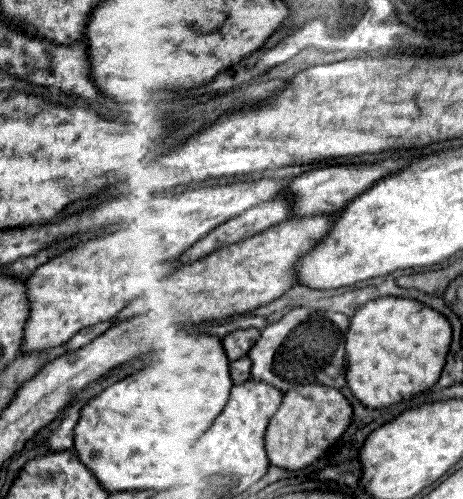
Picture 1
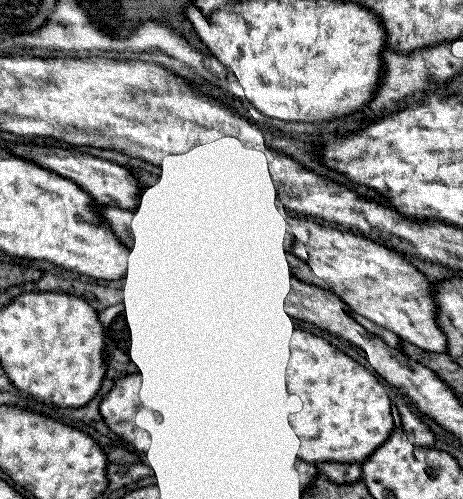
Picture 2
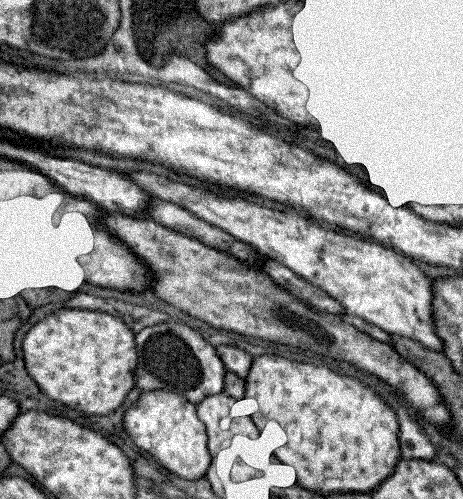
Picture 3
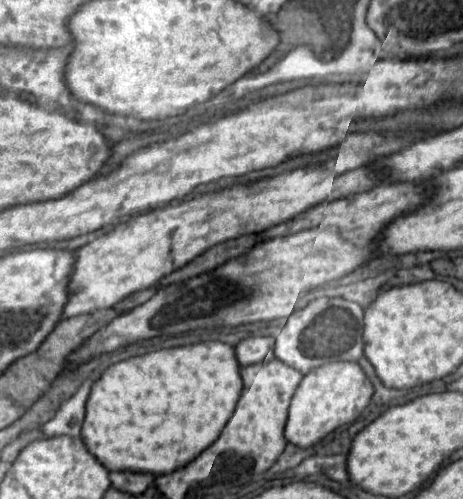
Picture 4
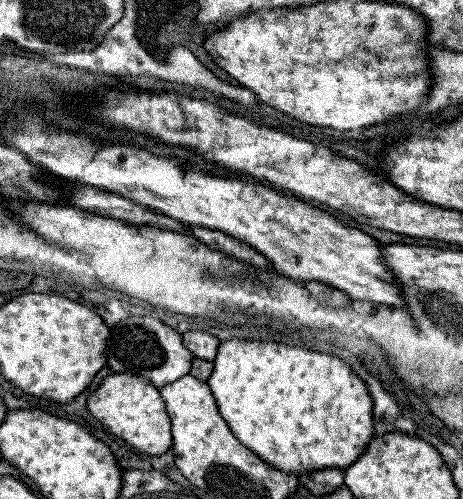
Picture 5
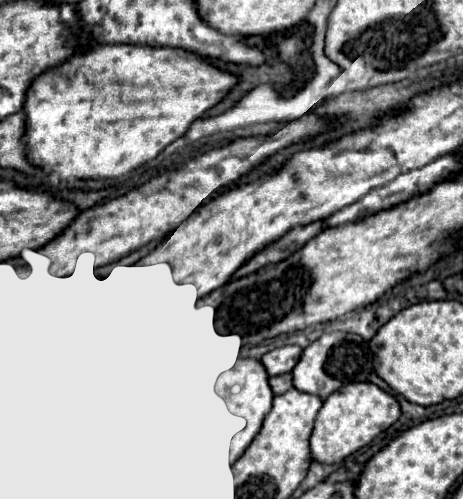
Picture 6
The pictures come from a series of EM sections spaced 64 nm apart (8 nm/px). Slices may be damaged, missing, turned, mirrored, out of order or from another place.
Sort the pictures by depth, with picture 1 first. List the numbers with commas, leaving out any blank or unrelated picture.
1, 2, 3, 4, 5, 6

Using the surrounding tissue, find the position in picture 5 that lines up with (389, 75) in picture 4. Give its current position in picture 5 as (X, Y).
(100, 92)

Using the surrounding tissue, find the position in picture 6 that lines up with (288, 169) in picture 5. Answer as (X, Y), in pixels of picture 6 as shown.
(168, 209)

